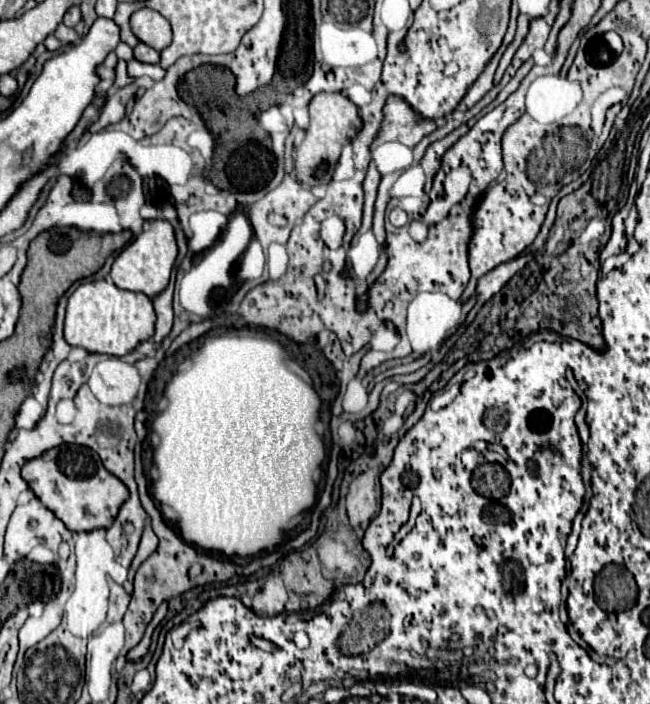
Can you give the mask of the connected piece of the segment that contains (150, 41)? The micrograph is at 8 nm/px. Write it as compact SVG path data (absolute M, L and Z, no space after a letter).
M141 8L133 12L131 28L141 42L155 48L157 52L161 52L163 48L167 48L167 44L171 44L171 26L157 10Z

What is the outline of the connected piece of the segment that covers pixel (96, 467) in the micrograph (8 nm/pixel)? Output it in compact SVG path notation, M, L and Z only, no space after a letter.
M63 444L29 460L21 468L21 478L35 492L41 504L73 532L111 528L119 508L129 498L127 486L103 466L99 454L79 444Z

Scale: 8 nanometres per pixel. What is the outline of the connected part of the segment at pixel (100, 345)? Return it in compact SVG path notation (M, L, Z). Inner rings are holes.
M93 280L77 286L77 290L69 296L67 314L65 314L65 342L71 346L81 346L87 352L97 352L97 354L125 356L139 342L149 340L153 332L155 332L155 310L151 300L145 294L121 290L111 280Z

